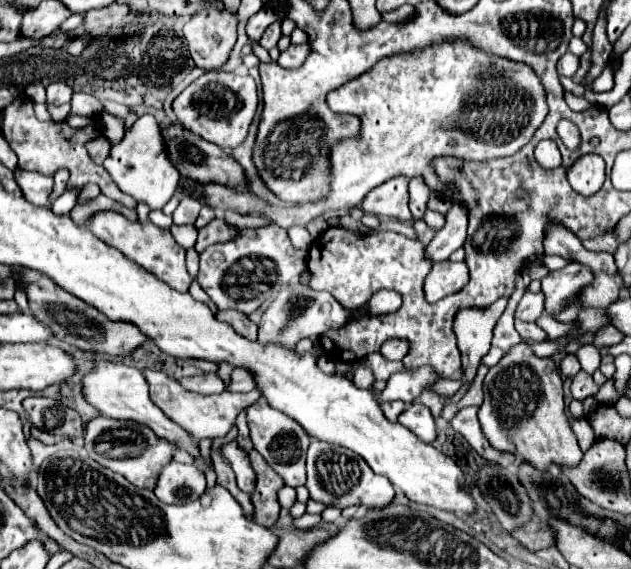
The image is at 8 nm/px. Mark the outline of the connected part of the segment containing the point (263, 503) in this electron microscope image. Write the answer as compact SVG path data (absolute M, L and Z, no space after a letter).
M257 450L249 452L251 458L251 466L255 468L257 474L257 486L255 492L251 494L253 506L255 506L255 514L253 520L261 526L273 526L279 518L279 500L277 500L277 490L285 486L285 480L279 478L279 474L267 466L267 462L263 460L263 456Z

